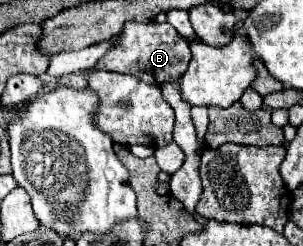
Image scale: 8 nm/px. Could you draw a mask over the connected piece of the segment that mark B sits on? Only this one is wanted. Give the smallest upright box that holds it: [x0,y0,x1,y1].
[97,23,191,85]

